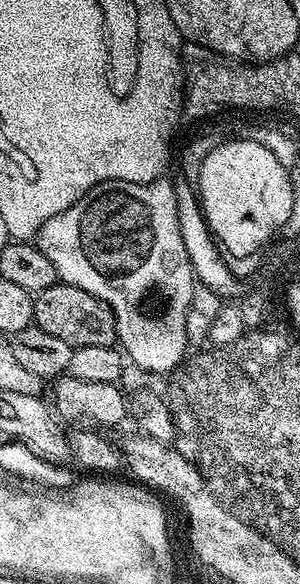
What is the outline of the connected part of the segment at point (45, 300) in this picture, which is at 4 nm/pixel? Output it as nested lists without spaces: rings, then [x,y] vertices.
[[[63,281],[56,282],[53,287],[35,296],[34,323],[35,326],[46,329],[46,333],[62,337],[62,341],[66,341],[66,345],[73,349],[90,345],[116,347],[118,343],[118,316],[114,308],[106,301],[94,297],[94,293],[86,293],[86,289],[78,289]]]

